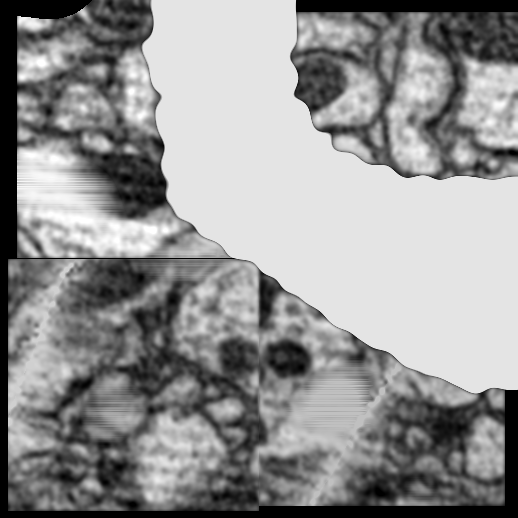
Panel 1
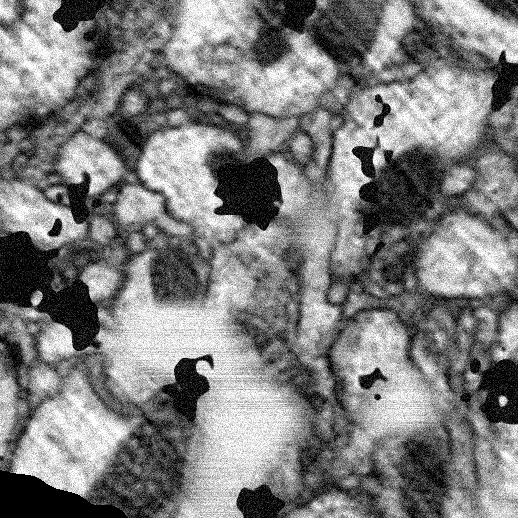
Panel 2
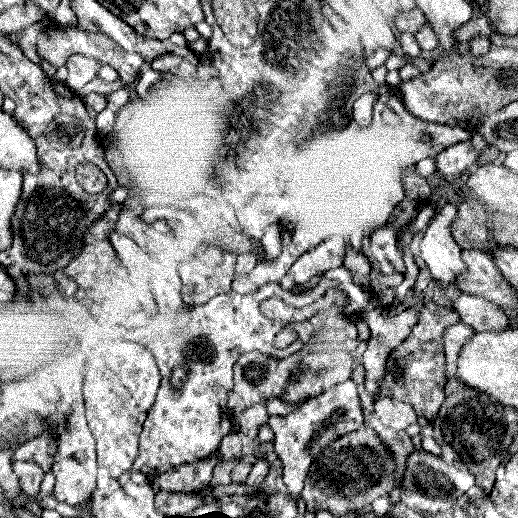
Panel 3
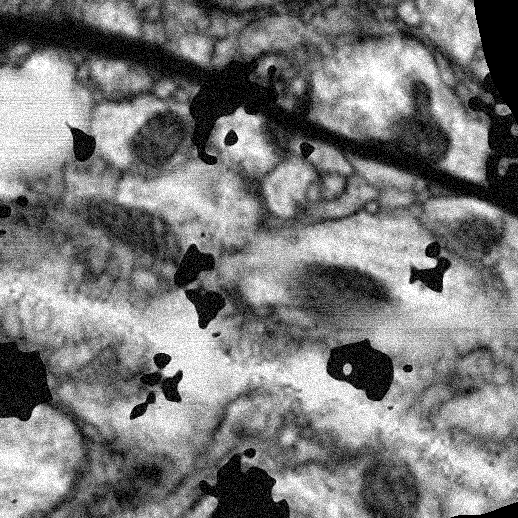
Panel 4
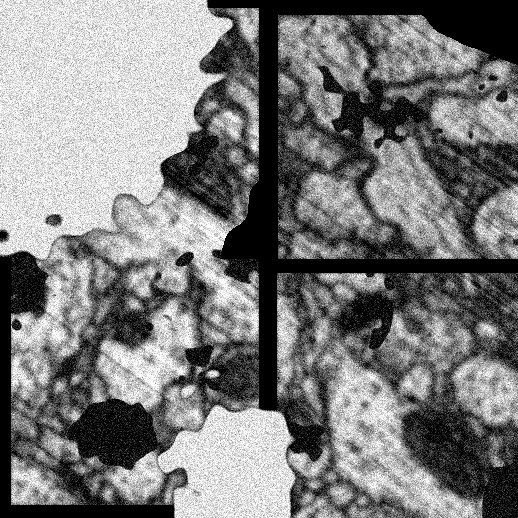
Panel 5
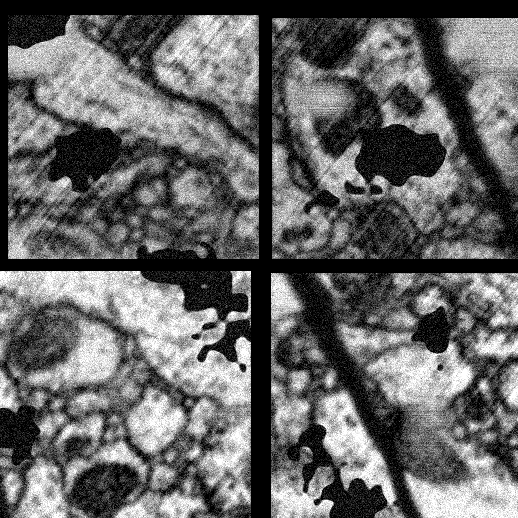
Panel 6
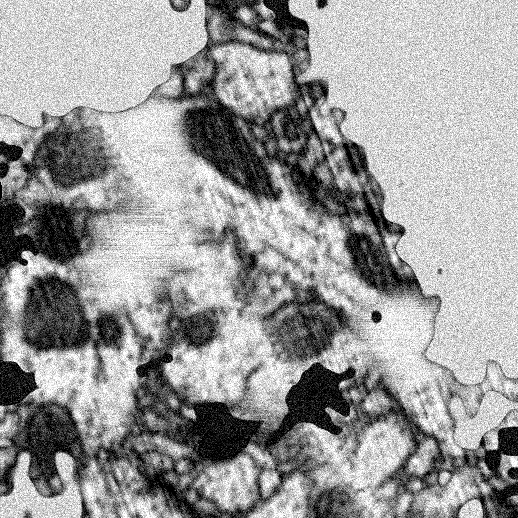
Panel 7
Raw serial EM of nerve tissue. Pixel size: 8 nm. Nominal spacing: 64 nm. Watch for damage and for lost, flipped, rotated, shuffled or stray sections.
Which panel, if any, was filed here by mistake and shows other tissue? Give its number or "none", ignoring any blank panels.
3

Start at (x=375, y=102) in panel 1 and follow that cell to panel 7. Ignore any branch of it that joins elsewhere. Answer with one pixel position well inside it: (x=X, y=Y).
(x=305, y=341)

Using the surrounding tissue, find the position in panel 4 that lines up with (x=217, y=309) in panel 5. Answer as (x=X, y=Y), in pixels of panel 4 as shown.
(x=223, y=180)

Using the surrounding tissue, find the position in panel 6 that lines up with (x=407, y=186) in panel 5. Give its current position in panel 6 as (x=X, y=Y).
(x=85, y=76)

